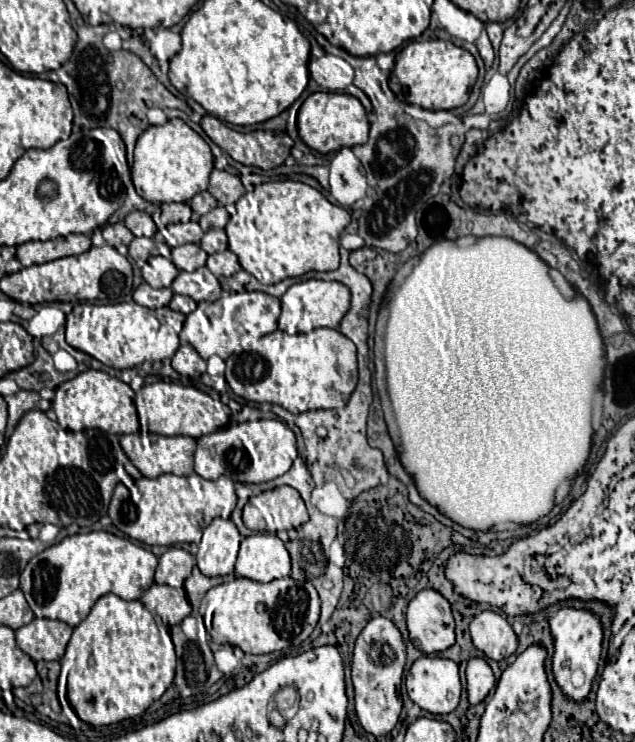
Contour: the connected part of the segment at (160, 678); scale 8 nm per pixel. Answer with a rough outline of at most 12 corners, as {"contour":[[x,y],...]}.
{"contour":[[106,594],[60,660],[80,720],[140,716],[172,684],[170,630]]}

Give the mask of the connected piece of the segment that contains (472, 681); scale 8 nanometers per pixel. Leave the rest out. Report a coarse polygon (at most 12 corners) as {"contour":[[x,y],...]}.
{"contour":[[470,658],[466,690],[470,704],[482,702],[496,678],[484,658]]}

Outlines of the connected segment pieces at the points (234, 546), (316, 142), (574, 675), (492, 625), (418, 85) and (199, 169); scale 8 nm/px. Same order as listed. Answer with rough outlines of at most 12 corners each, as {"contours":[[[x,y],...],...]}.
{"contours":[[[214,518],[198,544],[204,576],[234,572],[240,532]],[[314,92],[298,110],[302,142],[320,152],[366,144],[358,98]],[[564,606],[550,618],[552,668],[572,700],[596,678],[602,618]],[[494,610],[472,618],[474,646],[492,660],[518,648],[510,622]],[[412,40],[390,90],[404,104],[454,110],[478,76],[452,42]],[[180,118],[136,144],[132,180],[154,204],[188,202],[214,168]]]}

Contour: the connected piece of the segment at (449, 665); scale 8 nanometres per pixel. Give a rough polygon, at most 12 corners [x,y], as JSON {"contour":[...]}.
{"contour":[[418,658],[406,674],[414,704],[450,714],[460,702],[458,664]]}

